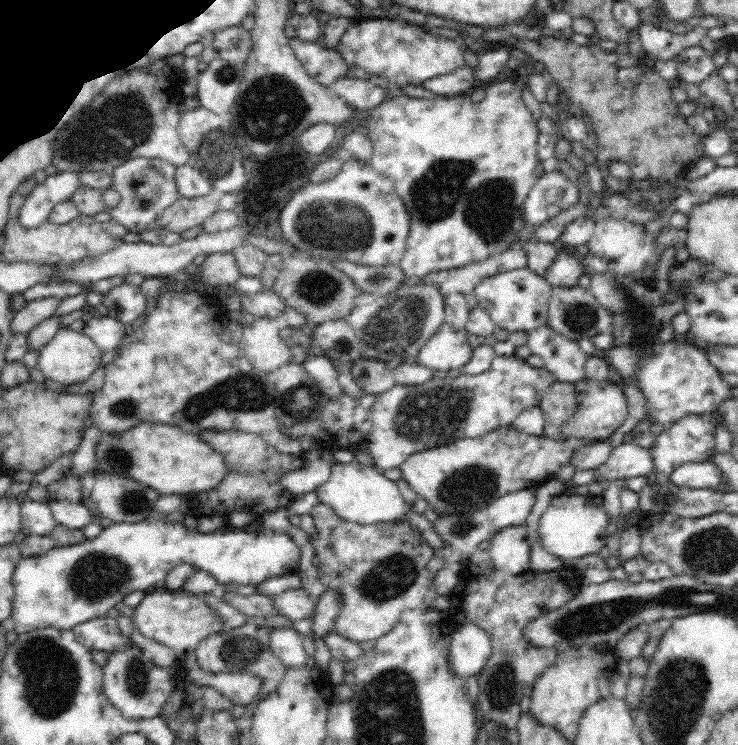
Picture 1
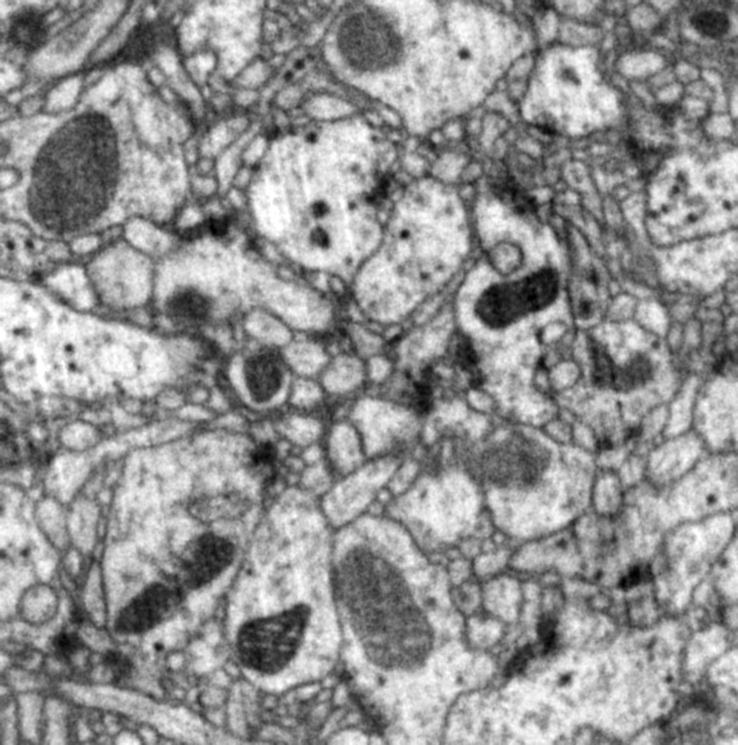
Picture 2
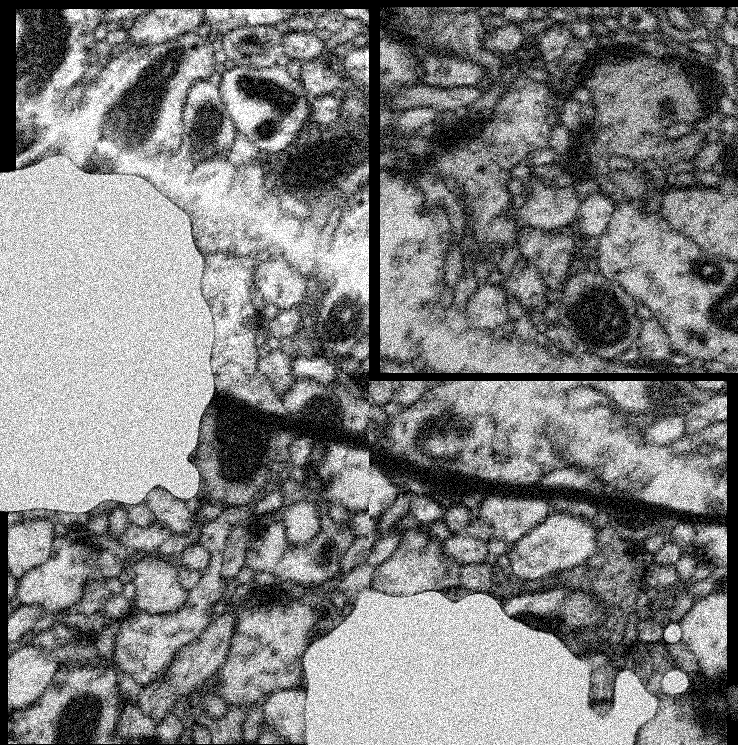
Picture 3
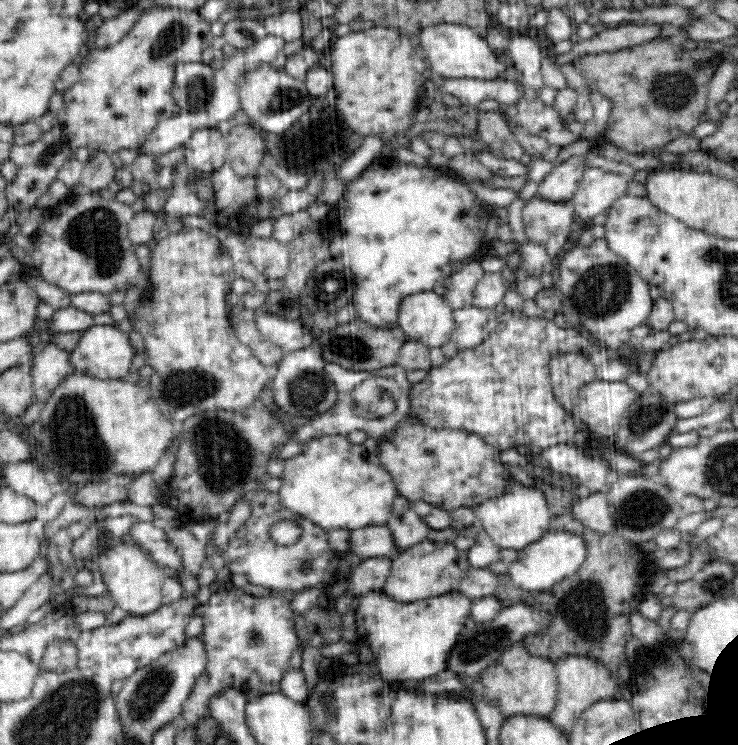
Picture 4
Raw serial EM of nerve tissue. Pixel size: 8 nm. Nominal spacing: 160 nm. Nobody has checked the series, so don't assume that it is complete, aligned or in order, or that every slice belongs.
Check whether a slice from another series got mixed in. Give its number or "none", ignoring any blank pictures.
2

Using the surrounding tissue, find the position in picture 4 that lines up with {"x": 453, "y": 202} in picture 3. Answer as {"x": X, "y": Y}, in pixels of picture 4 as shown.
{"x": 452, "y": 191}

